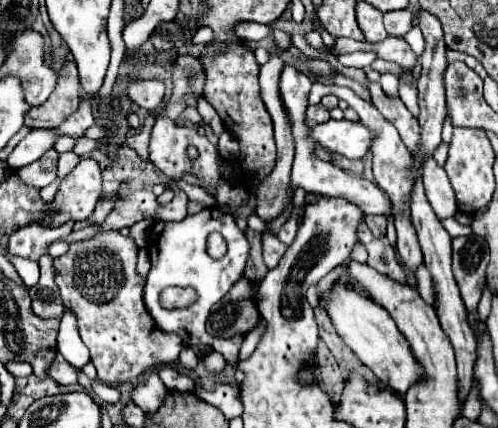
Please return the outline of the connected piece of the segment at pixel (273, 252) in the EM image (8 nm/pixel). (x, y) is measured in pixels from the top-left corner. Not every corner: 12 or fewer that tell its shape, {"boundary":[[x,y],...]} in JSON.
{"boundary":[[271,231],[263,233],[263,259],[269,269],[279,263],[287,245]]}

